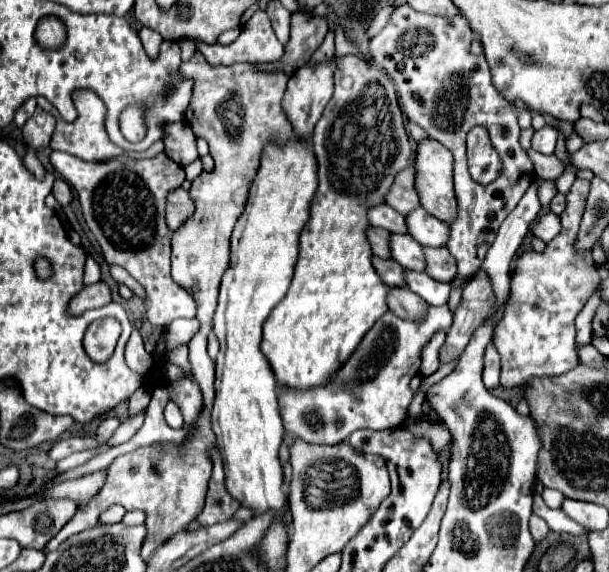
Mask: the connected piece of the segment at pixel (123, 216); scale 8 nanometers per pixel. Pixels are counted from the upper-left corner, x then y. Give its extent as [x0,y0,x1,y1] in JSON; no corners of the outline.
[51,152,197,328]

